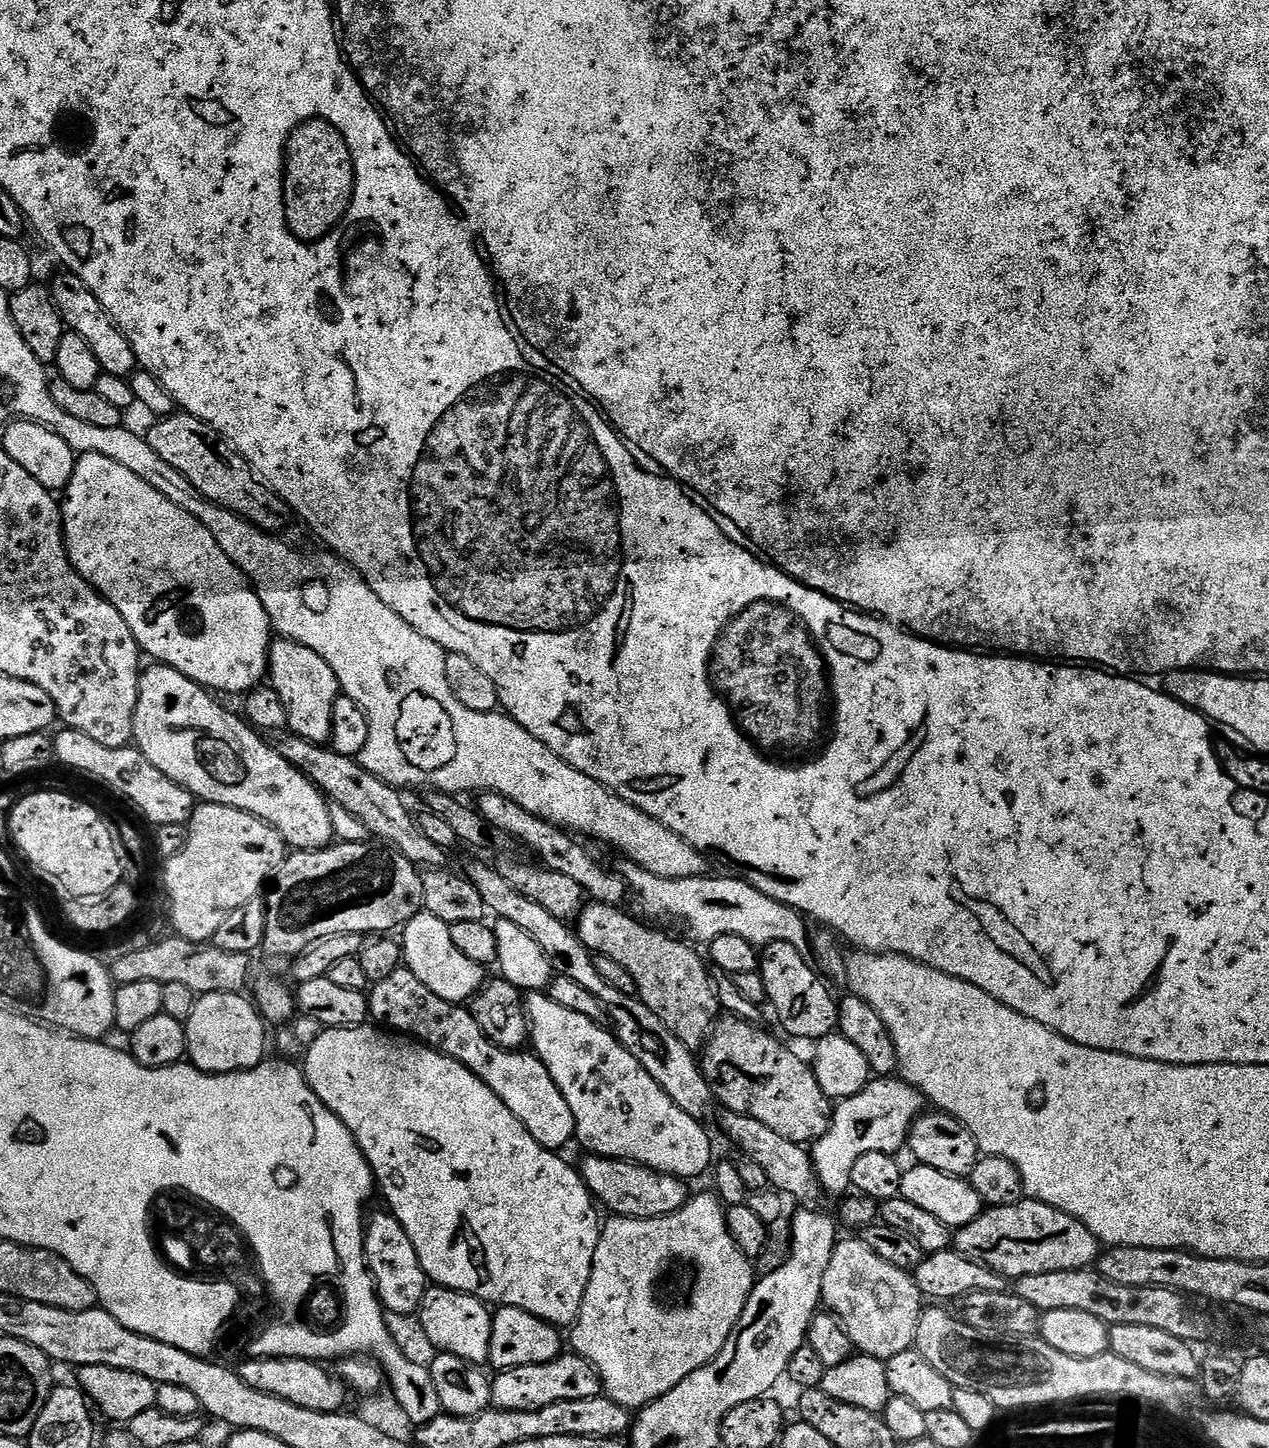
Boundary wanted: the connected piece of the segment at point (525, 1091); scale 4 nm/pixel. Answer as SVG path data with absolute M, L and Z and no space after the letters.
M402 966L394 970L390 978L382 978L382 982L372 984L367 997L368 1015L377 1025L387 1026L393 1033L415 1038L429 1048L436 1048L462 1062L466 1070L478 1074L478 1078L482 1078L482 1082L486 1082L486 1086L490 1086L490 1090L506 1102L506 1110L510 1110L510 1114L514 1114L514 1118L530 1130L534 1142L553 1150L564 1150L560 1148L573 1143L576 1134L574 1114L539 1056L528 1050L499 1048L485 1034L482 1026L474 1022L467 1007L446 1002L438 998L438 994L426 990L409 968Z

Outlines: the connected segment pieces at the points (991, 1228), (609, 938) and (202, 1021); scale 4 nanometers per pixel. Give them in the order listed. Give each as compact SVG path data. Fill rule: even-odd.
M1025 1198L1010 1206L988 1208L974 1222L955 1229L954 1250L1015 1282L1030 1274L1091 1269L1100 1259L1102 1245L1070 1214L1041 1200Z
M585 903L574 924L577 938L587 946L589 952L618 962L618 966L622 966L630 974L630 978L634 978L636 996L658 1018L658 1022L662 1022L662 1026L666 1026L666 1030L670 1030L670 1034L674 1034L674 1038L678 1038L682 1046L689 1048L693 1054L699 1053L722 1012L720 1000L716 997L716 984L712 980L713 973L705 957L701 953L700 957L691 943L683 944L682 941L651 928L656 927L651 923L643 919L635 920L630 913L623 912L624 910L614 904Z
M206 992L197 999L194 1014L186 1021L187 1059L200 1072L230 1074L264 1063L264 1047L270 1044L266 1021L251 999L239 992Z

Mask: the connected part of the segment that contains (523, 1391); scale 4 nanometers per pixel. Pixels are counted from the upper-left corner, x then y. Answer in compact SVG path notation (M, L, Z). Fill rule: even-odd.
M561 1354L549 1364L505 1368L495 1375L492 1380L491 1407L502 1410L542 1410L542 1406L551 1406L554 1402L594 1398L602 1392L598 1370L575 1354Z

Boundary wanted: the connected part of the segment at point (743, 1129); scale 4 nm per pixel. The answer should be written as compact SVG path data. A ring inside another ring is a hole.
M727 1110L721 1113L720 1128L728 1135L729 1142L737 1144L743 1155L749 1156L766 1170L766 1178L773 1189L776 1187L778 1191L801 1200L804 1203L801 1205L815 1205L812 1203L822 1196L822 1189L820 1180L816 1177L816 1167L812 1165L811 1151L805 1145L790 1142L790 1138L782 1138L782 1134L770 1130L770 1126L758 1122L758 1118L750 1118L746 1114Z

